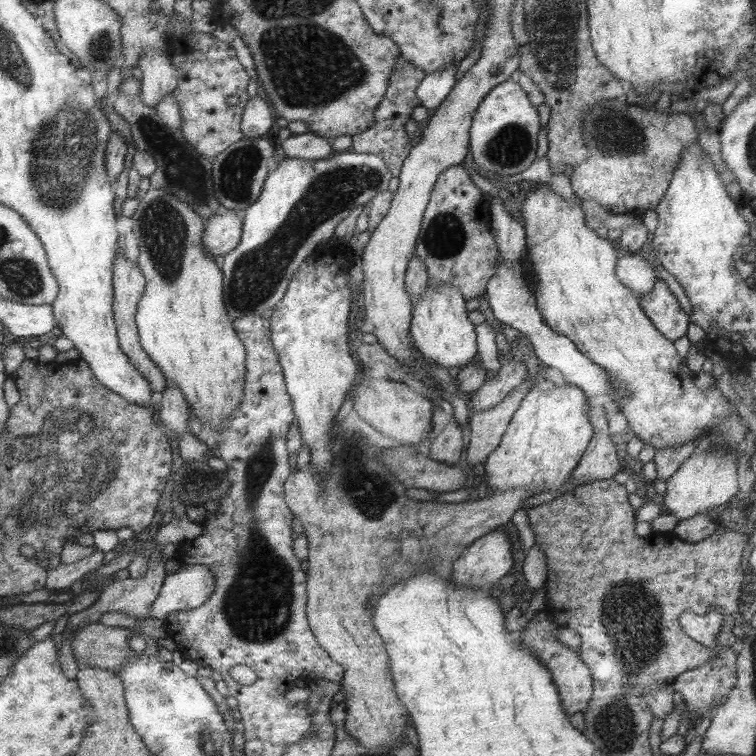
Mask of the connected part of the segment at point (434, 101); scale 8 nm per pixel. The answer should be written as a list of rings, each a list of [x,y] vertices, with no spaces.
[[[447,65],[425,75],[416,88],[420,106],[426,108],[428,112],[437,108],[455,86],[455,71],[455,65]]]

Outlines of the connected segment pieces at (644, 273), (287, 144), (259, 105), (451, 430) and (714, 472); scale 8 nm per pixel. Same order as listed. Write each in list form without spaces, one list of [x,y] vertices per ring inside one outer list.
[[[623,253],[622,258],[617,260],[616,274],[620,283],[626,285],[636,295],[647,294],[656,280],[651,264],[641,253]]]
[[[304,132],[299,135],[291,135],[283,140],[281,148],[287,158],[317,161],[333,153],[330,144],[330,140]]]
[[[260,92],[249,97],[249,103],[245,105],[243,119],[240,123],[240,132],[243,136],[253,138],[263,135],[275,124],[271,111],[270,105]]]
[[[454,419],[431,440],[428,449],[429,458],[447,465],[454,465],[463,450],[461,426]]]
[[[703,449],[689,455],[681,466],[666,480],[666,490],[662,494],[662,510],[677,518],[677,522],[693,515],[707,513],[714,506],[725,504],[737,492],[737,458],[735,451],[723,449]]]

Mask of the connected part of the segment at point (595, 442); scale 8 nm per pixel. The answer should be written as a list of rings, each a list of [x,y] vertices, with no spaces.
[[[590,402],[588,419],[592,423],[592,440],[584,452],[583,458],[577,463],[576,470],[568,483],[580,485],[595,480],[611,479],[619,472],[619,460],[615,453],[615,442],[608,433],[605,414],[598,402]]]

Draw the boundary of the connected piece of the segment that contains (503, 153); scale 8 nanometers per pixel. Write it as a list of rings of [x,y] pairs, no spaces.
[[[515,82],[497,84],[481,100],[472,117],[468,133],[471,160],[482,170],[499,176],[510,176],[524,172],[532,165],[535,148],[537,148],[539,118],[537,110],[529,104],[525,92]]]

